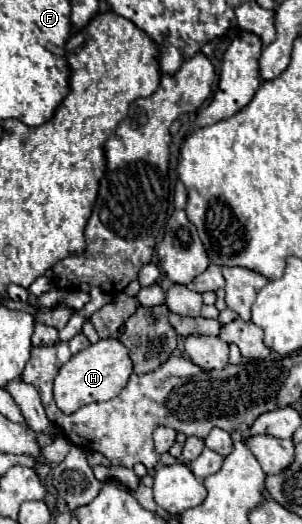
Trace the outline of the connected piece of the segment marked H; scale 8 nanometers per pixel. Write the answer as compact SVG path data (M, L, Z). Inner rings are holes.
M102 338L96 344L74 354L58 372L54 382L54 398L64 414L72 414L84 404L110 400L120 394L132 374L132 360L128 348L118 338Z

